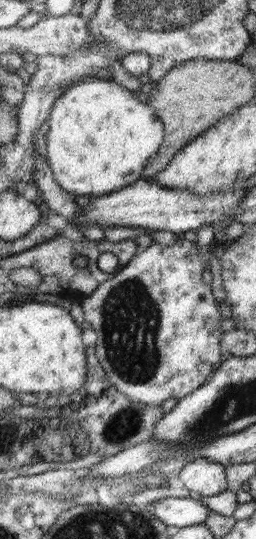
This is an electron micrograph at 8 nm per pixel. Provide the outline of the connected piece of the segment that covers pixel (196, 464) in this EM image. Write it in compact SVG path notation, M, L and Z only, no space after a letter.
M197 458L185 463L178 479L190 491L190 497L200 499L201 496L219 495L227 490L225 467L211 461Z

